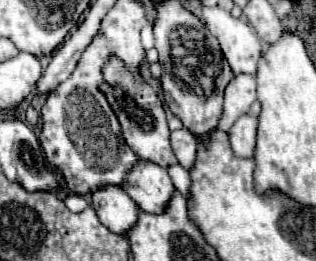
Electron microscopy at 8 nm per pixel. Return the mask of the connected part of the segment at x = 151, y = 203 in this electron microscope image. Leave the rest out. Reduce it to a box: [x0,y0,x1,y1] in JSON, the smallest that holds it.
[122,161,174,213]

